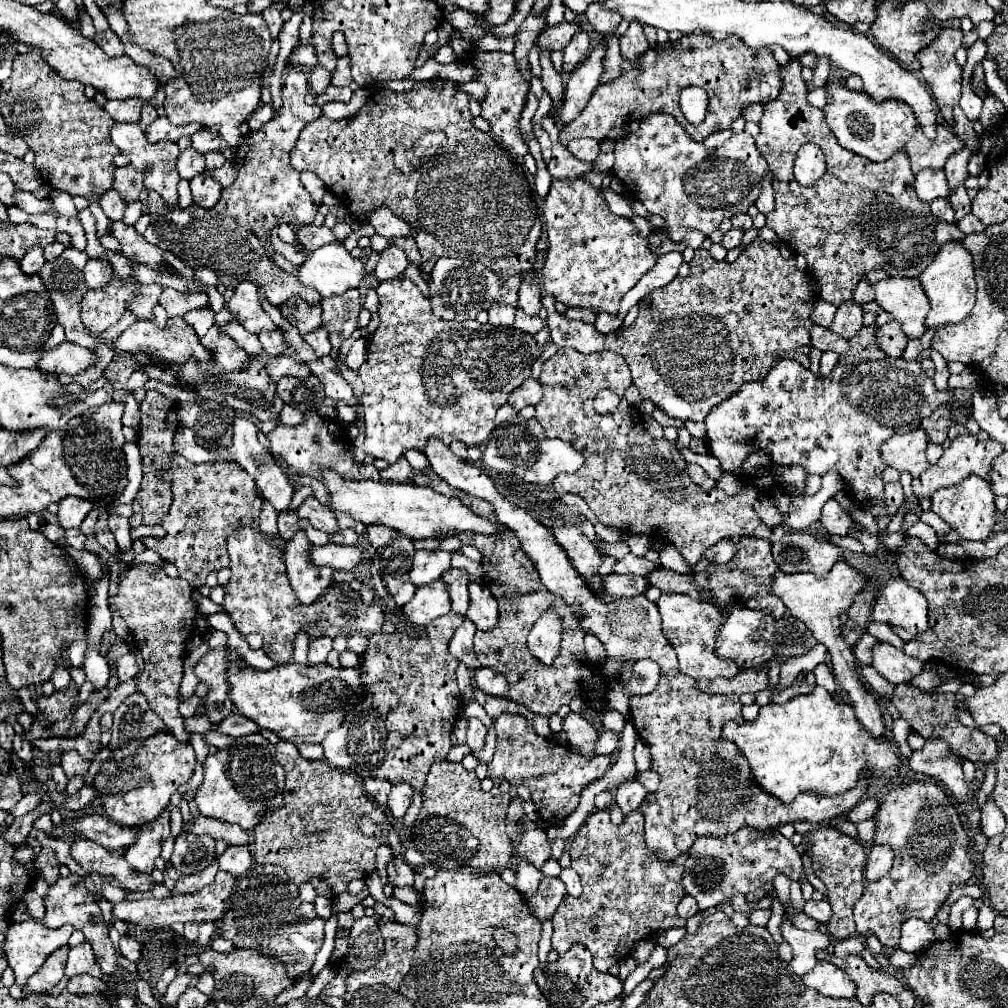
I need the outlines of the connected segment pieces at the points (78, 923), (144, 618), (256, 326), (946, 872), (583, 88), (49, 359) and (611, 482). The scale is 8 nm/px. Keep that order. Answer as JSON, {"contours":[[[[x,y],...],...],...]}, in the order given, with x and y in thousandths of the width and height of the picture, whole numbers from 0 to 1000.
{"contours":[[[[67,868],[67,870],[60,870],[56,878],[50,880],[50,888],[46,890],[46,910],[44,910],[44,918],[46,920],[60,920],[60,918],[65,918],[69,916],[71,920],[79,922],[85,930],[85,934],[91,938],[93,945],[95,945],[95,951],[97,951],[97,957],[101,961],[101,965],[105,969],[119,969],[121,967],[121,959],[117,957],[117,947],[115,947],[115,941],[107,930],[107,916],[101,912],[101,906],[99,906],[99,900],[93,892],[93,888],[85,882],[83,878],[83,872],[79,868]]],[[[137,559],[133,564],[127,564],[117,576],[117,590],[109,592],[109,606],[115,606],[127,620],[131,634],[137,638],[137,644],[143,654],[143,666],[135,672],[137,686],[147,693],[149,703],[165,717],[169,727],[181,735],[188,737],[188,729],[183,723],[183,713],[177,705],[177,684],[181,676],[181,660],[185,654],[185,634],[192,628],[192,616],[196,602],[190,596],[190,582],[187,576],[167,572],[159,563]]],[[[240,279],[232,287],[230,297],[224,301],[224,307],[230,313],[234,313],[234,316],[238,316],[238,320],[242,322],[242,326],[246,326],[250,330],[258,330],[262,326],[266,326],[266,328],[274,326],[274,322],[270,320],[270,316],[258,305],[256,297],[258,297],[256,285],[252,281],[248,281],[248,279]]],[[[905,775],[901,779],[889,781],[879,795],[873,799],[873,805],[869,809],[869,838],[883,838],[889,846],[887,858],[879,870],[875,870],[869,876],[861,876],[857,888],[847,898],[847,912],[849,912],[849,924],[853,930],[861,930],[867,926],[877,939],[891,939],[891,926],[893,918],[903,912],[911,910],[919,916],[925,914],[925,910],[931,906],[933,898],[942,888],[942,880],[946,876],[958,876],[966,868],[966,854],[962,850],[962,828],[956,824],[956,818],[952,814],[952,809],[942,795],[942,791],[937,787],[933,779],[927,775]]],[[[591,45],[589,51],[585,53],[585,57],[565,72],[562,92],[558,98],[558,106],[548,110],[548,114],[546,114],[552,122],[558,122],[558,124],[565,122],[581,106],[581,102],[585,100],[589,88],[593,86],[593,78],[597,74],[599,51],[601,51],[601,47]]],[[[63,338],[42,350],[42,354],[38,356],[38,366],[44,370],[52,370],[52,372],[58,372],[58,370],[75,372],[91,364],[93,358],[95,354],[89,346]]],[[[554,346],[544,358],[538,362],[536,380],[540,384],[538,398],[532,402],[532,418],[542,426],[544,434],[554,434],[558,438],[567,439],[571,447],[575,447],[581,453],[581,459],[571,469],[558,469],[550,479],[552,489],[569,489],[577,493],[583,503],[589,507],[595,519],[603,523],[611,523],[619,529],[637,529],[647,535],[657,535],[661,539],[667,539],[683,561],[690,561],[698,547],[712,539],[718,533],[730,533],[730,531],[748,531],[754,535],[764,535],[766,525],[762,525],[750,507],[746,505],[748,497],[752,495],[750,483],[738,483],[732,491],[722,493],[716,485],[698,487],[683,475],[681,469],[681,457],[671,439],[661,436],[647,436],[639,422],[635,420],[635,410],[623,402],[621,396],[615,398],[613,406],[603,412],[595,412],[589,408],[589,394],[597,386],[605,386],[611,392],[619,394],[619,388],[627,382],[625,368],[619,360],[619,354],[607,348],[577,352],[571,346]]]]}

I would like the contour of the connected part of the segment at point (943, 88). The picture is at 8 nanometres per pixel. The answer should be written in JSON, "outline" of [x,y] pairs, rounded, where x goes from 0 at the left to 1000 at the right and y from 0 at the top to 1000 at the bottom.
{"outline":[[[935,27],[925,47],[917,47],[909,59],[915,63],[915,76],[923,84],[937,120],[944,126],[944,108],[952,98],[952,64],[946,59],[952,47],[952,29]]]}

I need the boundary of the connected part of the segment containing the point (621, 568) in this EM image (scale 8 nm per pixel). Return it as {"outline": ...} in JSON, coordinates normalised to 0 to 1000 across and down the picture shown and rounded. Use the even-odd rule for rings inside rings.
{"outline":[[[623,549],[619,555],[615,555],[607,563],[607,568],[615,568],[615,570],[643,570],[649,564],[651,564],[651,559],[645,559],[639,553],[631,553],[631,551]]]}

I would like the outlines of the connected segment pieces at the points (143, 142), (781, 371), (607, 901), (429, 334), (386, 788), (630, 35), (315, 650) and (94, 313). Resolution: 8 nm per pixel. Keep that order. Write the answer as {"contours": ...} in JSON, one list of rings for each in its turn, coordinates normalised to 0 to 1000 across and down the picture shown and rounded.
{"contours":[[[[113,122],[111,124],[111,140],[113,144],[119,148],[121,154],[129,156],[129,164],[135,170],[143,170],[143,186],[147,189],[155,189],[169,205],[177,203],[177,191],[175,191],[175,184],[179,180],[177,170],[175,170],[175,158],[179,154],[179,148],[175,142],[171,140],[161,140],[161,142],[147,142],[147,138],[143,136],[139,122]]],[[[867,322],[867,324],[855,324],[853,330],[843,336],[843,346],[833,354],[833,358],[831,358],[831,362],[829,362],[829,366],[825,368],[823,374],[808,373],[804,367],[798,365],[794,360],[790,360],[790,358],[786,358],[786,356],[776,356],[776,358],[770,358],[770,360],[766,362],[766,366],[762,368],[762,372],[760,372],[754,380],[738,380],[738,384],[734,384],[734,390],[730,390],[730,392],[726,392],[726,394],[718,396],[718,400],[710,402],[710,404],[702,410],[702,414],[698,416],[698,420],[700,420],[700,424],[702,424],[700,434],[702,434],[702,439],[704,439],[704,441],[702,441],[704,451],[708,451],[708,453],[716,459],[716,465],[718,465],[720,469],[730,469],[730,467],[734,467],[734,463],[736,463],[736,459],[740,457],[742,451],[746,451],[746,449],[750,449],[750,447],[758,447],[758,449],[764,453],[764,457],[766,457],[768,461],[778,461],[778,463],[796,461],[802,469],[812,469],[812,471],[817,471],[819,467],[829,467],[829,469],[835,473],[835,477],[841,481],[839,487],[843,489],[843,493],[847,493],[849,499],[855,499],[855,501],[857,501],[857,499],[861,499],[861,497],[865,497],[865,495],[871,495],[871,497],[873,497],[875,491],[877,491],[875,467],[879,465],[879,461],[877,461],[877,457],[875,457],[875,453],[873,453],[873,441],[875,441],[881,434],[885,434],[887,430],[901,430],[901,428],[911,426],[913,416],[925,412],[933,402],[942,402],[942,396],[944,396],[944,394],[942,394],[940,388],[931,388],[931,386],[927,384],[927,378],[915,370],[911,358],[891,358],[891,356],[883,356],[881,352],[877,352],[877,348],[869,342],[869,328],[871,328],[869,322]]],[[[603,803],[583,809],[581,816],[573,822],[569,834],[565,836],[563,846],[567,850],[567,862],[573,866],[577,874],[579,886],[573,892],[562,890],[548,912],[550,918],[548,939],[556,947],[562,945],[567,938],[577,936],[579,939],[585,941],[589,959],[593,963],[603,963],[609,955],[615,955],[621,949],[625,949],[627,939],[633,932],[641,932],[645,930],[645,926],[649,926],[651,930],[655,922],[679,920],[681,914],[675,912],[671,906],[675,892],[681,888],[677,880],[677,860],[669,854],[665,856],[655,854],[647,844],[643,844],[639,836],[639,811],[635,805],[627,805],[625,809],[621,809],[615,818],[609,818],[605,814]]],[[[387,277],[387,279],[379,279],[373,285],[373,291],[377,295],[377,307],[375,307],[375,314],[377,314],[377,322],[375,326],[367,332],[365,336],[365,346],[363,346],[363,358],[359,360],[359,364],[355,366],[355,372],[361,380],[361,420],[363,420],[363,438],[361,438],[361,447],[365,451],[371,451],[373,455],[381,455],[385,459],[391,459],[403,445],[419,445],[423,441],[423,438],[427,434],[435,434],[438,439],[446,441],[448,438],[458,438],[464,443],[468,441],[476,441],[478,438],[484,436],[484,432],[490,426],[490,412],[492,408],[502,400],[504,392],[516,384],[516,380],[520,380],[520,376],[526,374],[528,368],[528,360],[536,354],[536,346],[530,338],[528,332],[518,330],[510,324],[488,324],[486,320],[478,322],[474,318],[460,318],[460,320],[448,320],[448,318],[440,318],[435,316],[433,313],[429,313],[427,307],[427,299],[425,295],[419,293],[419,289],[405,277]]],[[[363,773],[363,785],[377,797],[377,799],[383,799],[383,793],[385,793],[385,787],[389,783],[389,779],[381,773]]],[[[627,21],[625,23],[625,29],[617,35],[615,39],[615,51],[617,51],[617,57],[627,61],[627,63],[633,63],[633,59],[639,55],[639,51],[645,49],[645,43],[641,41],[639,33],[637,33],[637,25],[633,21]]],[[[315,632],[308,638],[308,646],[306,646],[306,660],[315,660],[315,658],[323,658],[325,648],[329,646],[329,632]]],[[[111,275],[105,285],[85,289],[81,295],[81,320],[93,332],[103,330],[113,322],[121,311],[127,307],[127,301],[135,295],[135,283],[123,281],[117,275]]]]}

